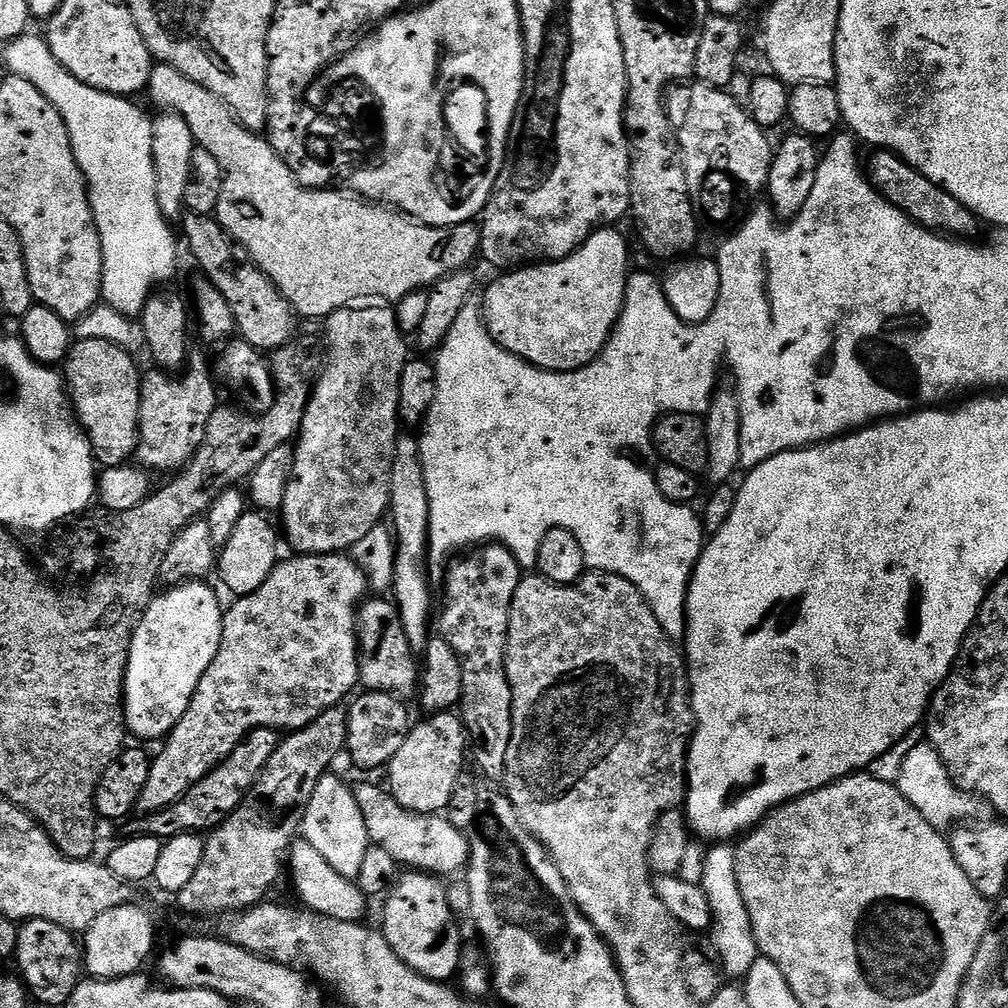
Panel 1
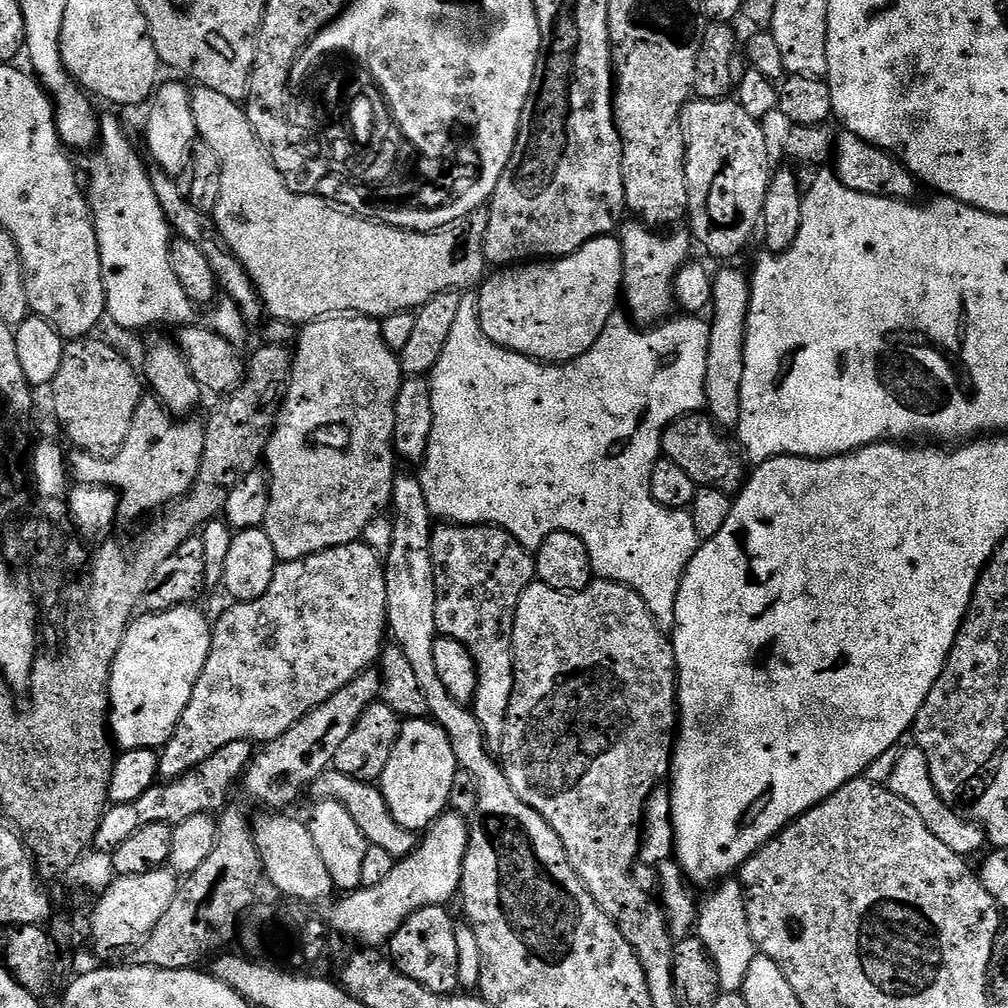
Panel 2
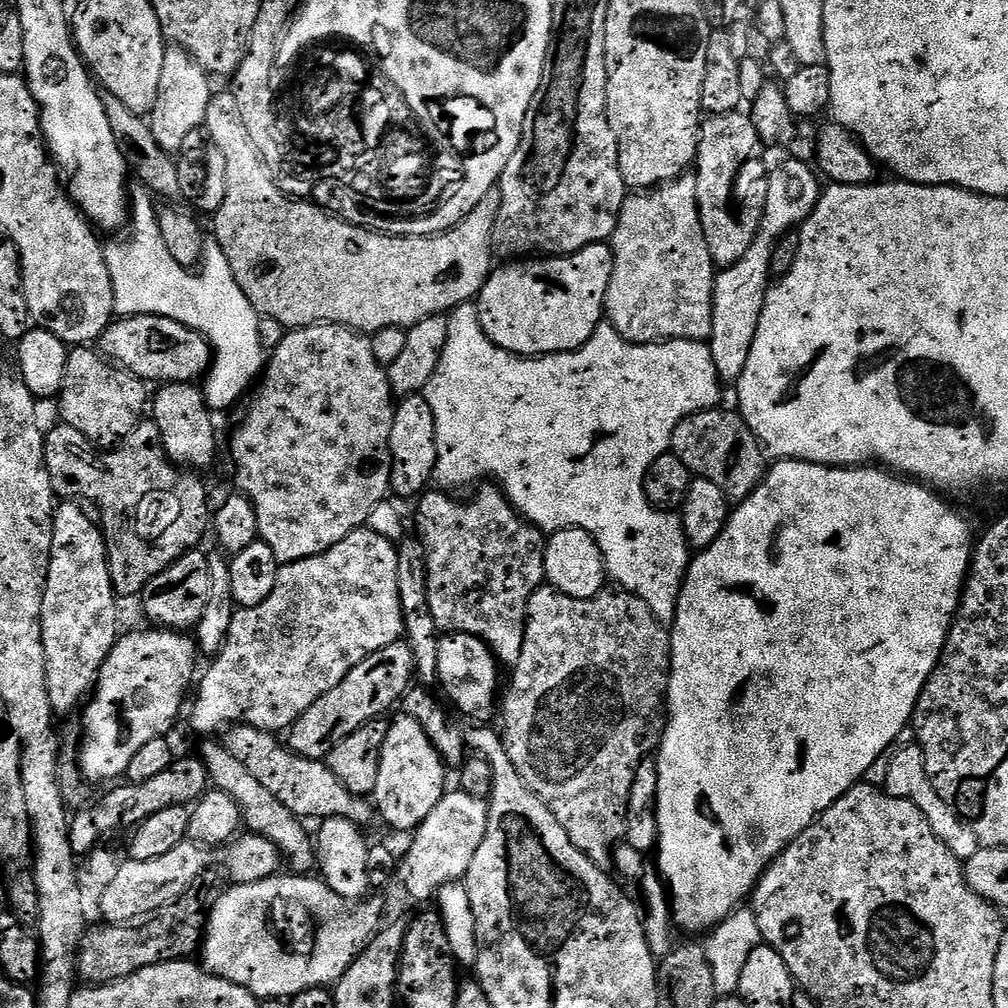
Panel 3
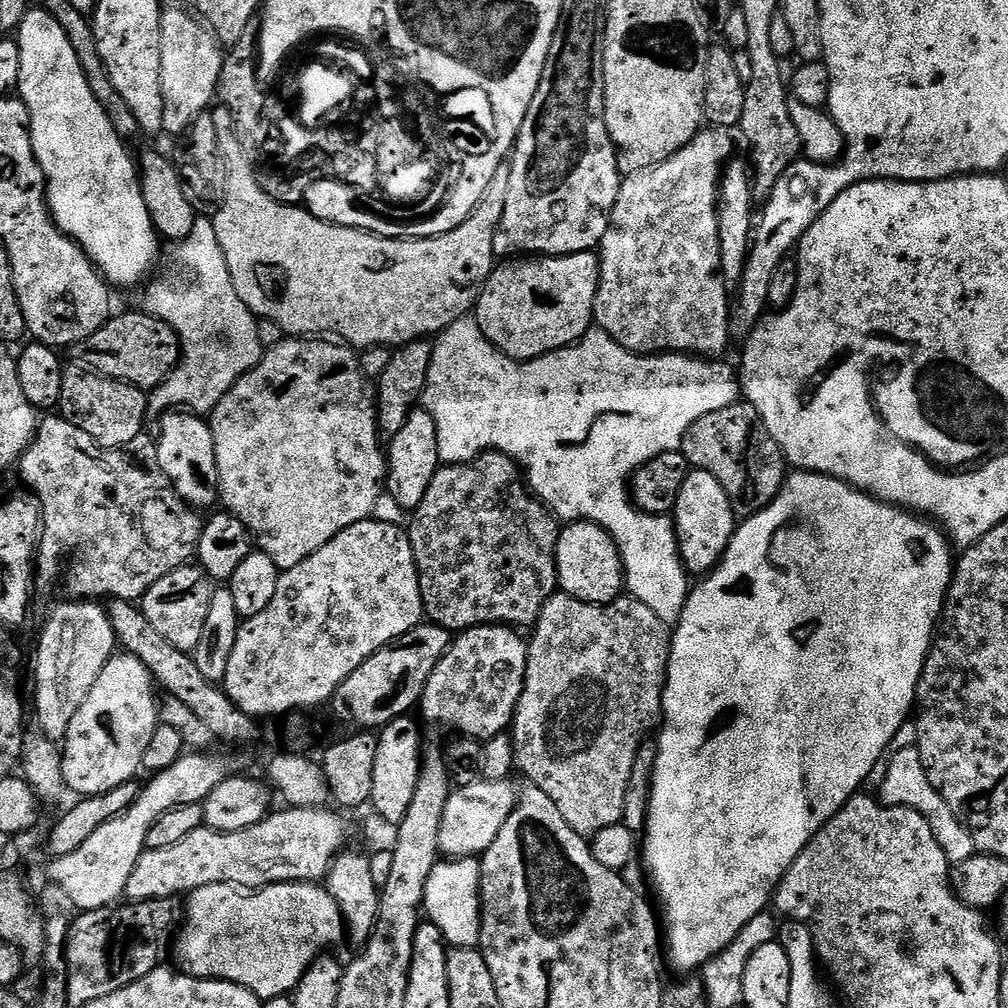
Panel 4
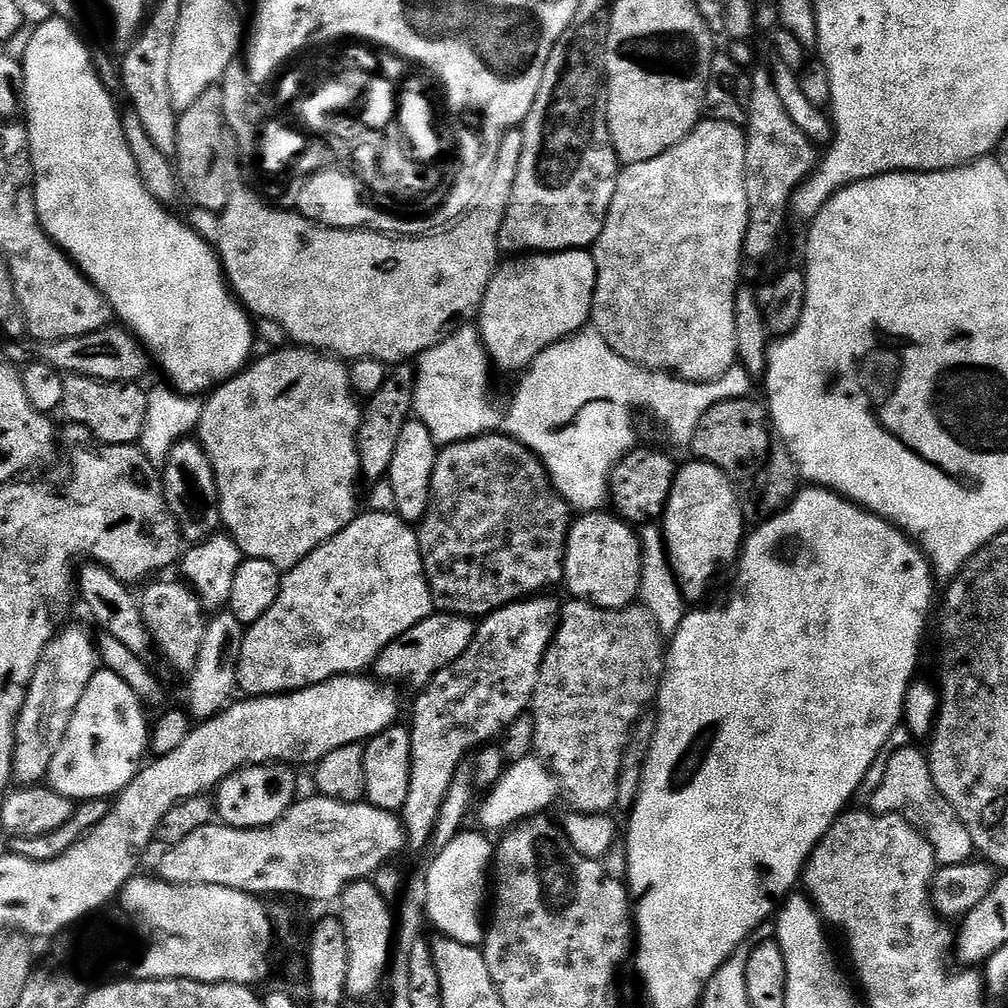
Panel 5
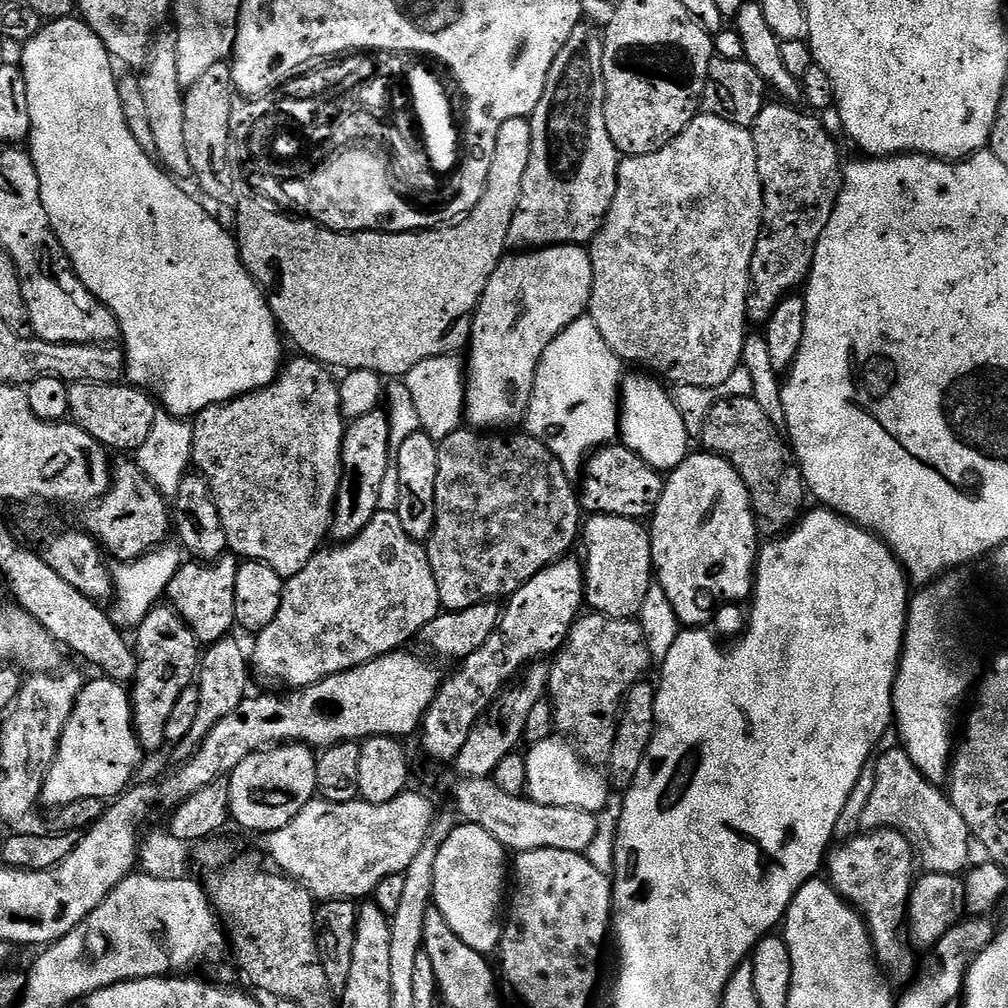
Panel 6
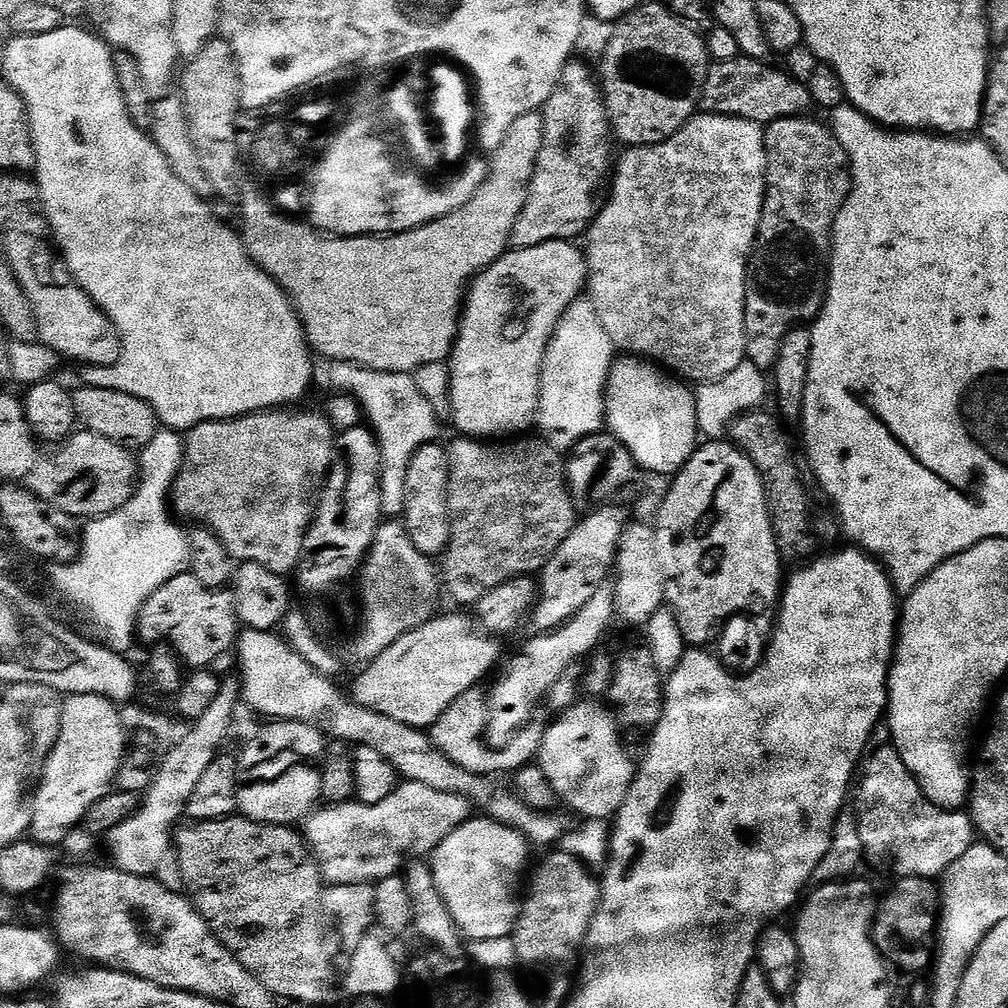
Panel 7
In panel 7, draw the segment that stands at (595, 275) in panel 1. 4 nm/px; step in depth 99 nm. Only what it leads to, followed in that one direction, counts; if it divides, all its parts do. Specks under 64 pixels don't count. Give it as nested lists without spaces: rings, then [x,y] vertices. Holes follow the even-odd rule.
[[[551,240],[550,242],[542,242],[542,246],[512,248],[500,256],[498,262],[491,264],[485,272],[479,272],[476,279],[471,281],[462,305],[460,330],[456,334],[456,345],[452,347],[450,357],[452,372],[450,368],[450,375],[446,380],[446,400],[449,405],[452,403],[452,424],[457,428],[457,433],[473,438],[508,438],[513,434],[527,433],[531,429],[528,427],[533,427],[536,424],[536,414],[540,406],[540,371],[548,343],[552,341],[552,335],[562,318],[562,314],[566,314],[566,310],[574,301],[581,299],[588,283],[588,258],[581,249],[579,252],[575,248],[576,246],[575,243],[567,240]]]

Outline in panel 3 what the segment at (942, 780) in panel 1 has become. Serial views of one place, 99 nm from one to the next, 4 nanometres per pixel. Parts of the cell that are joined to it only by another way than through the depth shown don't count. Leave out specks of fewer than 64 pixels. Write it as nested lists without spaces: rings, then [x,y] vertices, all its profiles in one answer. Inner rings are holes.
[[[914,743],[905,748],[897,747],[891,753],[890,770],[886,773],[886,782],[882,788],[889,796],[914,802],[914,806],[918,806],[918,810],[922,810],[922,814],[926,814],[926,822],[930,822],[930,830],[934,830],[934,834],[946,846],[946,850],[950,850],[950,854],[954,854],[962,862],[974,858],[974,854],[978,854],[982,845],[978,842],[974,830],[966,827],[956,817],[956,811],[950,806],[946,806],[946,802],[942,802],[942,798],[938,798],[938,790],[934,790],[934,786],[926,774],[926,758],[922,754],[919,744]]]

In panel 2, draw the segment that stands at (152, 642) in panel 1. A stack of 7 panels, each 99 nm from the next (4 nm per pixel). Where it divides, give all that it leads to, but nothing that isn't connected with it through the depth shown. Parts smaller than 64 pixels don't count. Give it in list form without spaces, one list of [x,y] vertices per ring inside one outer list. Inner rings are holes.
[[[185,606],[166,612],[140,614],[129,624],[108,679],[110,735],[117,749],[126,752],[135,748],[159,750],[174,734],[212,649],[213,625],[198,609],[196,606]]]

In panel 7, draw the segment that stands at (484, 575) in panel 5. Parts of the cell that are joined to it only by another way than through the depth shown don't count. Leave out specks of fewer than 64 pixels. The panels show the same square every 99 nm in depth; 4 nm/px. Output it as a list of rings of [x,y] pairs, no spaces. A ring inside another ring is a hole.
[[[528,434],[523,438],[508,438],[503,442],[485,442],[480,438],[461,435],[452,445],[447,445],[446,459],[448,461],[448,545],[444,547],[444,554],[438,564],[438,572],[442,577],[442,588],[448,592],[460,604],[475,606],[483,596],[490,594],[494,586],[502,586],[502,582],[510,582],[519,576],[532,576],[539,573],[544,564],[554,554],[558,543],[556,536],[556,520],[568,520],[572,522],[577,519],[578,509],[568,493],[568,482],[564,478],[565,457],[554,446],[550,446],[543,438]]]

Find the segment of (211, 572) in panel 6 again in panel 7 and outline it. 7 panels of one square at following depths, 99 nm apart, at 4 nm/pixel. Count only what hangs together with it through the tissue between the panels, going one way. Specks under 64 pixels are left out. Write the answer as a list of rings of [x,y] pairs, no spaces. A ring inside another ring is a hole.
[[[191,574],[170,578],[166,586],[154,590],[154,594],[150,594],[147,602],[140,607],[140,618],[136,622],[136,630],[139,639],[144,639],[148,646],[167,642],[189,669],[204,670],[212,666],[219,656],[224,656],[227,652],[229,655],[233,651],[238,635],[236,597],[228,590],[213,590],[202,586],[202,582],[198,582],[198,578],[194,578]]]

